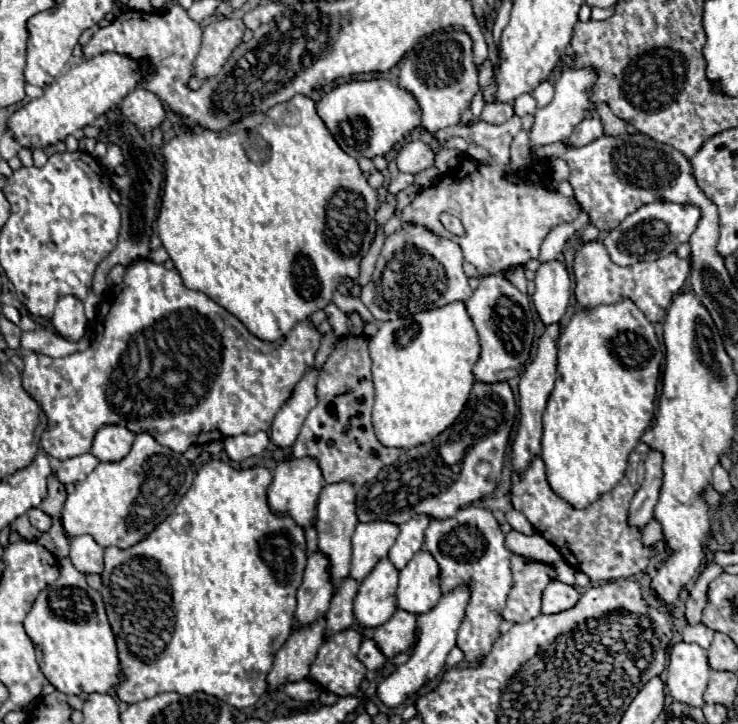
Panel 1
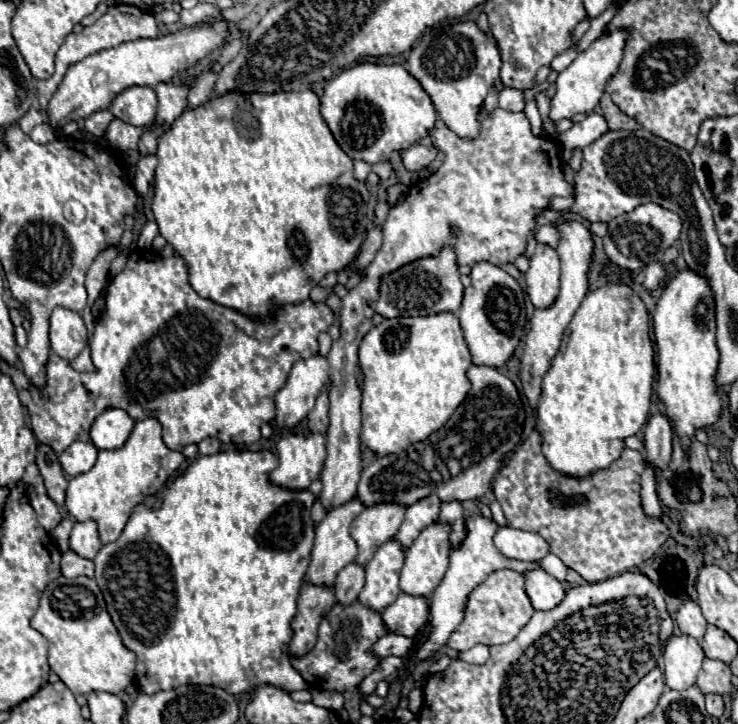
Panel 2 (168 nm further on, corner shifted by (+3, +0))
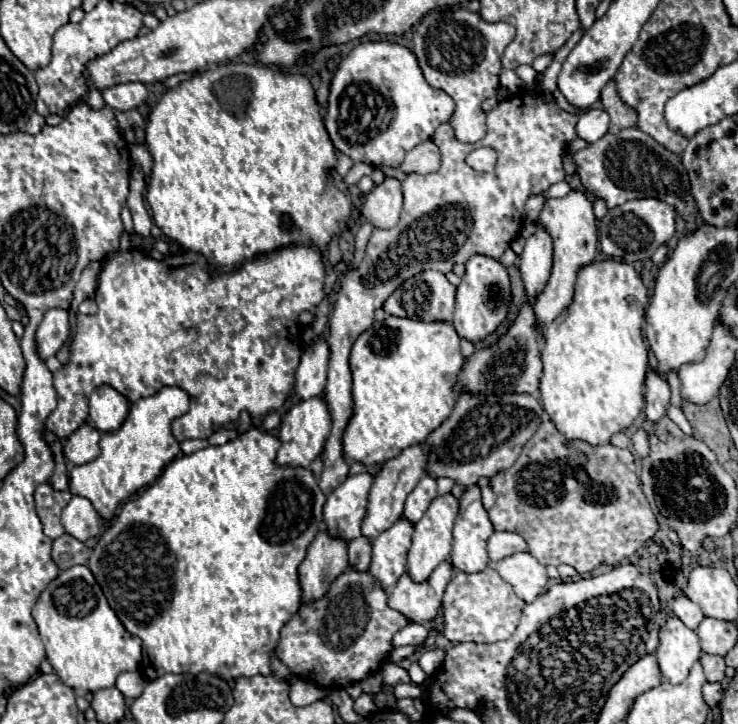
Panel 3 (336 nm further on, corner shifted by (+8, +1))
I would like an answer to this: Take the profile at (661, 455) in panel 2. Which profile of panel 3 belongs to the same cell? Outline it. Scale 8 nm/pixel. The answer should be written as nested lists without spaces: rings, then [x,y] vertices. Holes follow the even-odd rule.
[[[648,369],[646,373],[646,417],[650,421],[658,421],[666,413],[666,405],[670,403],[670,385],[658,369]]]

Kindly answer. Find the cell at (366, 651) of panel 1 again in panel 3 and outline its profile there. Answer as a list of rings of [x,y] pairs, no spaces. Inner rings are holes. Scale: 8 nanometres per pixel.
[[[410,623],[408,627],[400,629],[394,635],[394,647],[400,647],[400,645],[420,645],[426,639],[426,633],[428,633],[426,625]]]

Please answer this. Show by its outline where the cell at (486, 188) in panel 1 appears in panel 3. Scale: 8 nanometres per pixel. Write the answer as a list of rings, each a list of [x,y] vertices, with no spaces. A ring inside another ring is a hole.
[[[522,89],[520,93],[502,99],[496,109],[488,113],[488,131],[480,143],[460,143],[454,137],[452,125],[444,123],[436,129],[432,135],[432,141],[438,145],[442,153],[442,167],[436,173],[430,175],[408,175],[402,181],[402,193],[404,193],[404,205],[400,211],[400,221],[392,229],[374,229],[366,255],[358,269],[346,273],[340,279],[340,291],[334,303],[334,309],[328,317],[328,345],[330,345],[330,367],[328,367],[328,383],[324,391],[324,399],[328,403],[330,415],[332,415],[332,433],[324,447],[324,471],[320,475],[320,487],[328,495],[332,489],[336,489],[346,477],[348,477],[348,463],[342,453],[342,431],[352,415],[352,375],[350,375],[350,349],[352,343],[360,333],[364,333],[374,323],[374,311],[384,305],[384,301],[412,275],[418,275],[420,271],[436,269],[442,273],[452,271],[456,263],[466,263],[472,255],[488,255],[492,259],[498,259],[506,247],[518,237],[522,227],[522,211],[524,203],[532,193],[544,193],[550,185],[562,181],[566,177],[562,167],[562,153],[566,147],[578,139],[576,135],[576,119],[578,115],[562,111],[556,101],[546,101],[546,97],[536,89]],[[478,147],[492,147],[498,153],[498,163],[492,173],[478,173],[470,169],[464,159],[470,151]]]

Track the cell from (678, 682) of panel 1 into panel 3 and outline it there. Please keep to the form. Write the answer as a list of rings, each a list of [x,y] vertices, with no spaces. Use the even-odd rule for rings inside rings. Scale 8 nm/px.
[[[676,615],[668,617],[666,623],[660,627],[660,643],[656,647],[662,675],[670,683],[682,683],[700,653],[702,649],[696,631],[688,629]]]

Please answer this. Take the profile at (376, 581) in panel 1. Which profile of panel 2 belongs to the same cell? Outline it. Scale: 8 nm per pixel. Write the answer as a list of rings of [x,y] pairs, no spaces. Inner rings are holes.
[[[397,540],[385,542],[371,562],[365,566],[365,586],[361,596],[357,598],[365,608],[383,612],[397,596],[401,594],[399,588],[399,574],[403,568],[403,548]]]

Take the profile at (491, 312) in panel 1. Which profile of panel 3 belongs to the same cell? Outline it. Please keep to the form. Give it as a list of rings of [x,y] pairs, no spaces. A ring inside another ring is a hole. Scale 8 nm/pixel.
[[[474,255],[466,263],[466,273],[456,289],[456,311],[454,311],[454,327],[460,337],[476,343],[490,335],[508,315],[508,303],[510,303],[510,279],[506,273],[506,267],[484,255]]]

